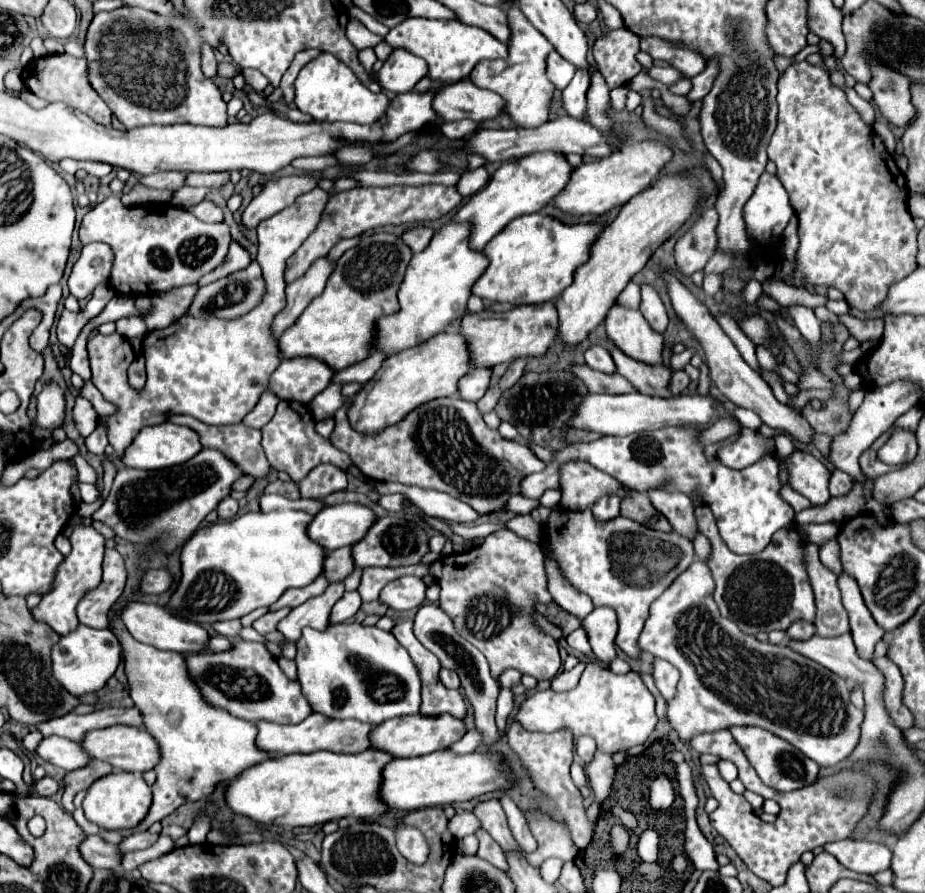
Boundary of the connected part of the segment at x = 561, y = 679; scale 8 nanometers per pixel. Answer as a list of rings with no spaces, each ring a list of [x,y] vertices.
[[[579,662],[572,670],[563,671],[561,674],[557,674],[555,678],[551,680],[551,690],[555,690],[555,692],[565,692],[565,690],[575,688],[584,669],[585,666]]]

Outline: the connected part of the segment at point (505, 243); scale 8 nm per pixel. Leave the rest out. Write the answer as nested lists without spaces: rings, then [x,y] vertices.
[[[539,212],[519,216],[485,246],[483,252],[489,258],[489,266],[473,286],[473,294],[489,302],[509,302],[515,306],[557,300],[571,286],[575,270],[589,260],[591,246],[603,232],[603,226],[603,222],[563,224]]]

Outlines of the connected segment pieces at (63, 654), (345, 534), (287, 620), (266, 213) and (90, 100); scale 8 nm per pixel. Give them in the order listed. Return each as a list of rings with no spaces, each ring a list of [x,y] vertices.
[[[79,624],[77,630],[63,636],[53,646],[53,676],[73,692],[75,696],[85,696],[105,686],[105,682],[115,674],[121,662],[121,644],[111,630],[95,630]]]
[[[357,502],[335,504],[323,508],[315,516],[315,520],[309,524],[309,536],[323,548],[337,550],[361,542],[369,528],[375,524],[375,520],[377,520],[375,512],[363,504]]]
[[[329,584],[329,588],[321,594],[315,596],[313,600],[307,600],[305,604],[293,608],[289,616],[285,616],[279,624],[277,630],[283,634],[285,642],[295,644],[301,638],[301,630],[305,626],[311,626],[315,630],[325,630],[329,626],[329,614],[333,604],[343,596],[343,584]]]
[[[309,174],[285,176],[279,180],[267,180],[263,192],[251,200],[251,204],[241,214],[241,224],[247,230],[259,226],[261,220],[277,214],[279,210],[291,206],[297,196],[313,190],[317,186],[317,178]]]
[[[49,54],[49,56],[33,60],[23,70],[21,78],[23,78],[23,84],[27,86],[27,90],[33,92],[35,96],[39,96],[39,98],[43,98],[47,102],[65,102],[67,106],[77,108],[83,114],[87,114],[89,118],[93,118],[97,124],[103,124],[103,126],[109,128],[113,112],[95,94],[95,90],[91,88],[89,80],[85,80],[85,72],[87,72],[85,58],[75,58],[75,56],[69,56],[69,54]]]

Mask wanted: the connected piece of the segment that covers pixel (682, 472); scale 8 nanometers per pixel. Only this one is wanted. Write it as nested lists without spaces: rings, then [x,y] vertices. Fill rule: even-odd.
[[[667,426],[653,432],[635,432],[629,436],[603,436],[593,442],[575,442],[557,452],[555,460],[539,474],[531,474],[521,482],[521,494],[527,498],[541,498],[547,488],[561,490],[559,468],[567,462],[581,460],[593,468],[617,478],[627,488],[637,492],[649,492],[665,488],[669,492],[683,492],[689,498],[699,496],[707,504],[717,520],[717,528],[725,544],[735,554],[757,554],[771,542],[773,532],[793,522],[793,508],[779,496],[781,482],[781,456],[777,452],[761,456],[755,464],[733,470],[723,466],[717,458],[707,460],[699,442],[703,428],[691,426]]]

